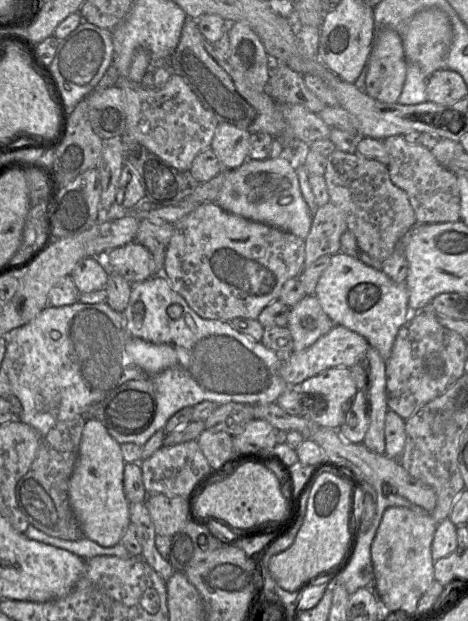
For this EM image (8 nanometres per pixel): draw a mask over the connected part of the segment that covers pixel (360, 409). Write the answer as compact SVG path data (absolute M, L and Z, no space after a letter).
M358 390L348 403L344 423L340 426L341 436L352 443L362 443L370 424L367 394Z

